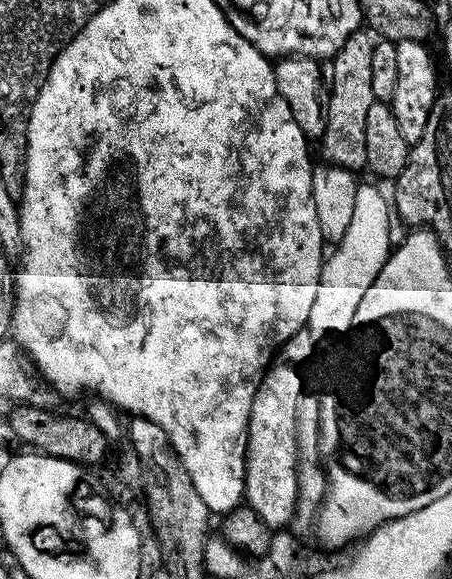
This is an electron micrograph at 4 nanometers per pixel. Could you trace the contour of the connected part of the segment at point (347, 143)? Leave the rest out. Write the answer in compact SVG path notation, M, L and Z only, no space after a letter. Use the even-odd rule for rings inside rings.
M370 31L354 32L329 64L331 67L331 72L329 68L329 95L325 100L327 121L321 143L323 143L323 156L327 159L324 161L336 168L359 170L359 167L362 169L367 163L365 158L365 118L369 115L369 106L377 103L373 98L370 76L376 43L376 37Z

